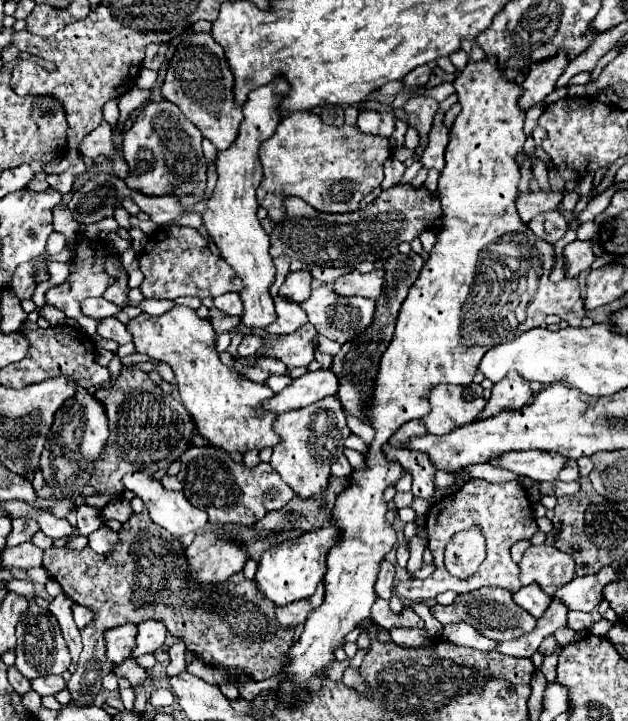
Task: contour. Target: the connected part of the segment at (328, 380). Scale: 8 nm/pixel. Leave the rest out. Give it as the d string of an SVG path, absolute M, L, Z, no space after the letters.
M316 370L294 380L294 384L290 384L286 390L270 398L264 408L274 414L282 414L288 410L310 406L326 396L336 396L336 392L338 376L334 376L334 372L330 370Z

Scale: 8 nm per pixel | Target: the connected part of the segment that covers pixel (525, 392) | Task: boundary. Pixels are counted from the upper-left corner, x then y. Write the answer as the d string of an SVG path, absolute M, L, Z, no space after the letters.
M508 372L500 382L494 384L492 396L478 417L480 420L484 420L494 414L500 414L504 410L518 410L518 408L526 406L530 398L532 398L530 382L522 380L522 376L518 376L518 372Z

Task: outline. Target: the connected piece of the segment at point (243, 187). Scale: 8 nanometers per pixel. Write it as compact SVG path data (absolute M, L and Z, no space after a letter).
M274 80L266 86L260 86L248 94L248 102L244 104L244 120L238 130L236 142L224 150L218 152L216 168L218 168L218 184L206 202L206 212L202 214L204 228L210 232L214 238L216 246L220 248L222 258L236 270L236 274L244 280L244 290L240 292L240 298L244 302L244 314L242 322L246 326L268 326L270 322L276 320L274 312L274 302L268 292L268 288L274 282L274 262L270 256L270 238L264 232L256 212L258 212L258 202L256 202L256 188L260 186L262 180L262 164L258 158L258 148L260 144L270 138L276 130L276 126L282 120L282 114L278 114L276 104L282 100L286 94L288 84L286 80Z

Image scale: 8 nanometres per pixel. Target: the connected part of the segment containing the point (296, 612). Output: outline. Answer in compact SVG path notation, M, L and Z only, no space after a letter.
M318 584L316 594L310 600L300 600L298 604L290 604L290 608L276 608L276 618L284 628L294 628L304 624L308 612L318 608L324 602L324 584Z

